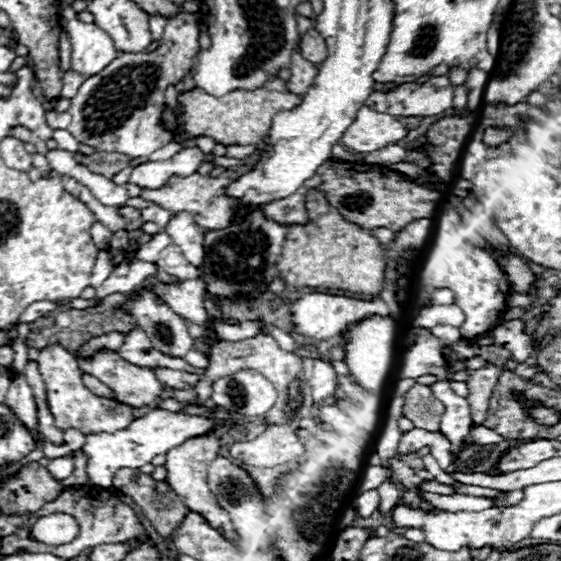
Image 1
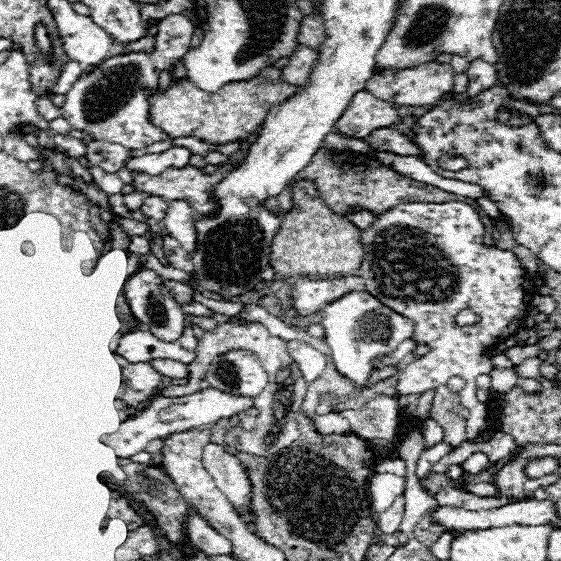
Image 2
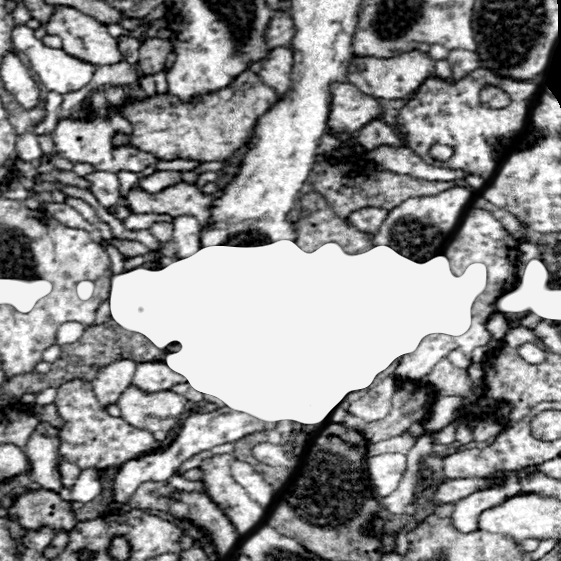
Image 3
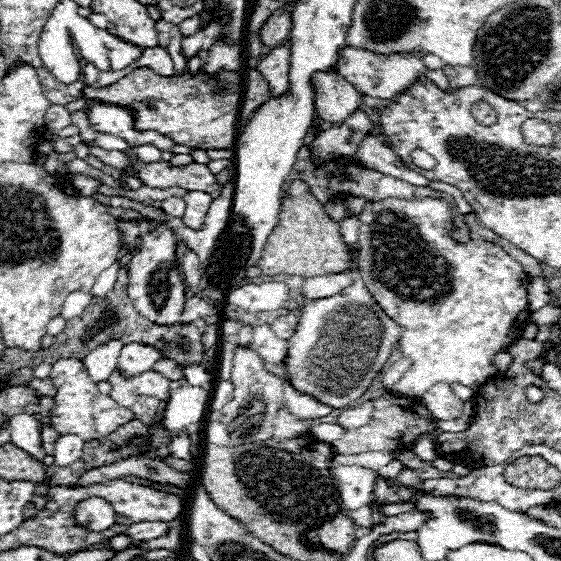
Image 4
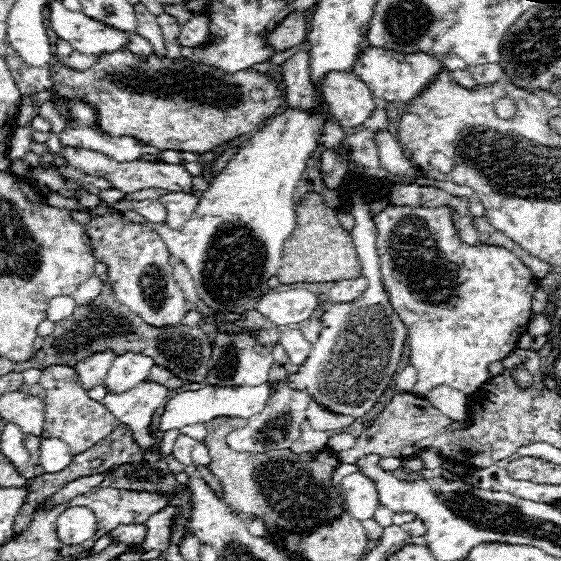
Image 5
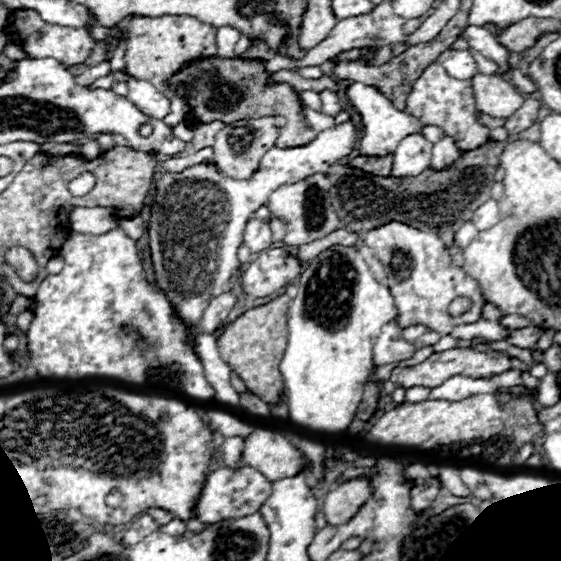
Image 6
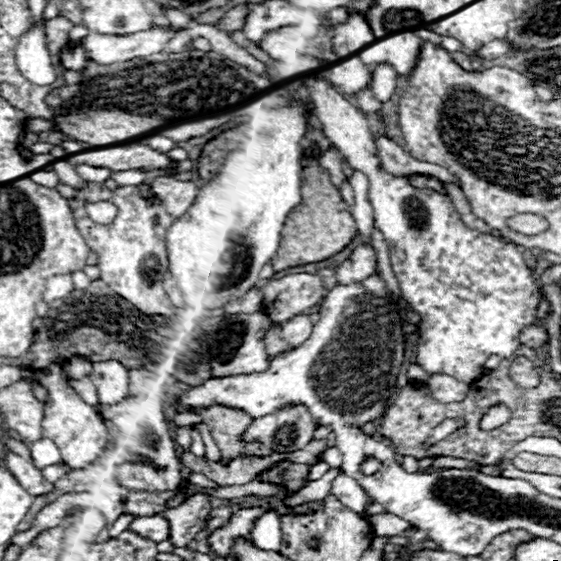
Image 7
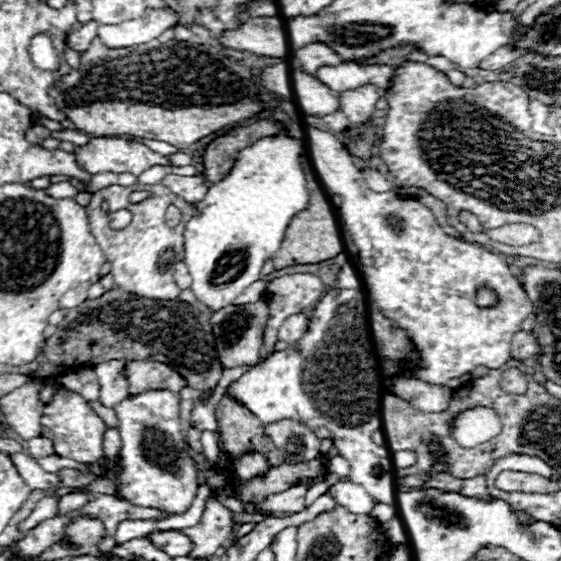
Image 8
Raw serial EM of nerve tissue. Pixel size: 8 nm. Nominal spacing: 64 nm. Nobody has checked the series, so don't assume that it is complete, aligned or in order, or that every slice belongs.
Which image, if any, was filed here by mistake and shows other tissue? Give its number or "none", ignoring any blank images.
none

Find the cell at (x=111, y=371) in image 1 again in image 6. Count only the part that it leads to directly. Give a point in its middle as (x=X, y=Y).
(x=384, y=126)

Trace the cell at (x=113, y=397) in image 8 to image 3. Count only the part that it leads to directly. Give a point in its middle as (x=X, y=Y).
(x=155, y=376)

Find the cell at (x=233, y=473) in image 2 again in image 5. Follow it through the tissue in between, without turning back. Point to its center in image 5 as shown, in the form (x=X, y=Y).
(x=201, y=455)

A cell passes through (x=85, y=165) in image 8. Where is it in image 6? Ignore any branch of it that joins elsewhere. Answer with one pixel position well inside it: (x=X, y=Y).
(x=432, y=370)

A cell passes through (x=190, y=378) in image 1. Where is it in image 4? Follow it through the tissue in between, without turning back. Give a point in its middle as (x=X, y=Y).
(x=170, y=368)

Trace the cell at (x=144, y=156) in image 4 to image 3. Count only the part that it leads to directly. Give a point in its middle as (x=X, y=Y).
(x=127, y=180)

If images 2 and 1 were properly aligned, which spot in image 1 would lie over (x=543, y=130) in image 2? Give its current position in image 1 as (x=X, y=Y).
(x=518, y=124)

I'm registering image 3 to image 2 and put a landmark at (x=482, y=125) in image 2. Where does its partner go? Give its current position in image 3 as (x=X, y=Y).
(x=468, y=110)

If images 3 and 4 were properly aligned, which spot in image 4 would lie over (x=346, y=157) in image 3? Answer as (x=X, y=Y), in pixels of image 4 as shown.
(x=332, y=148)

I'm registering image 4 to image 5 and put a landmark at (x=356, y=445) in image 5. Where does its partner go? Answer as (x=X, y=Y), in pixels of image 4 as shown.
(x=343, y=438)

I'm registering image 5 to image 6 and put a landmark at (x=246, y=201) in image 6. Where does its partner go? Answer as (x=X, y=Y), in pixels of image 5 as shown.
(x=295, y=375)

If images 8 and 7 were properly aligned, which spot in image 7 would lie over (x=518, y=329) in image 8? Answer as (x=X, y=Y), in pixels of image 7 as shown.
(x=526, y=322)

